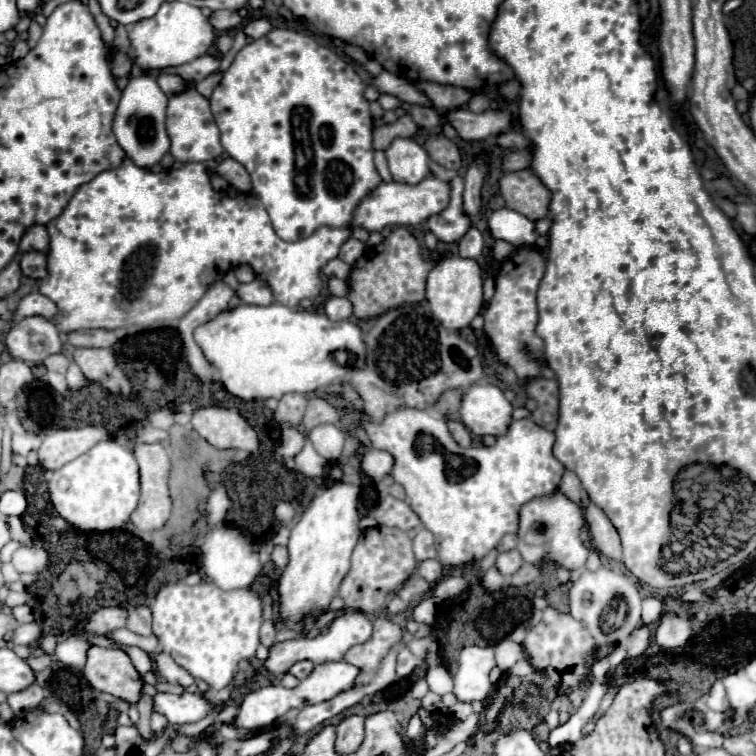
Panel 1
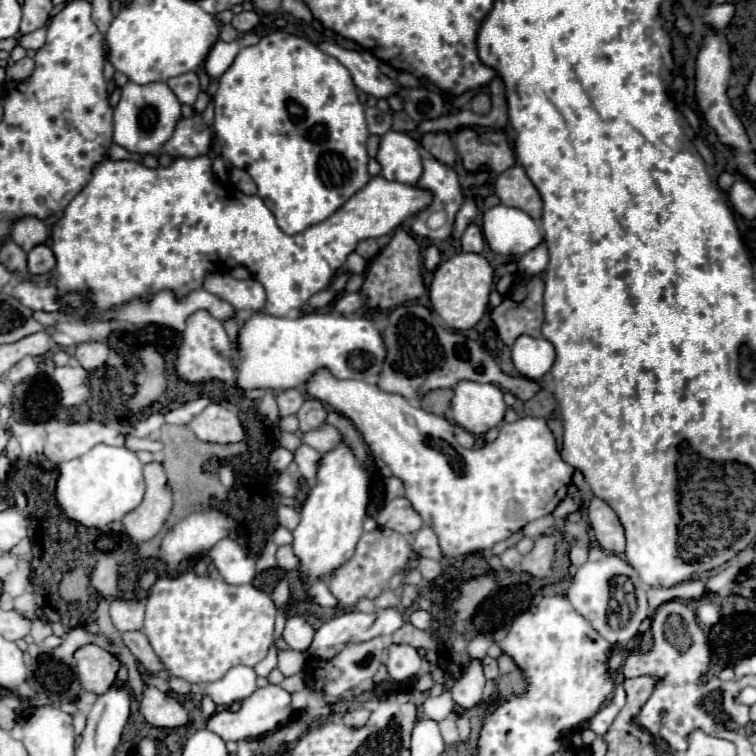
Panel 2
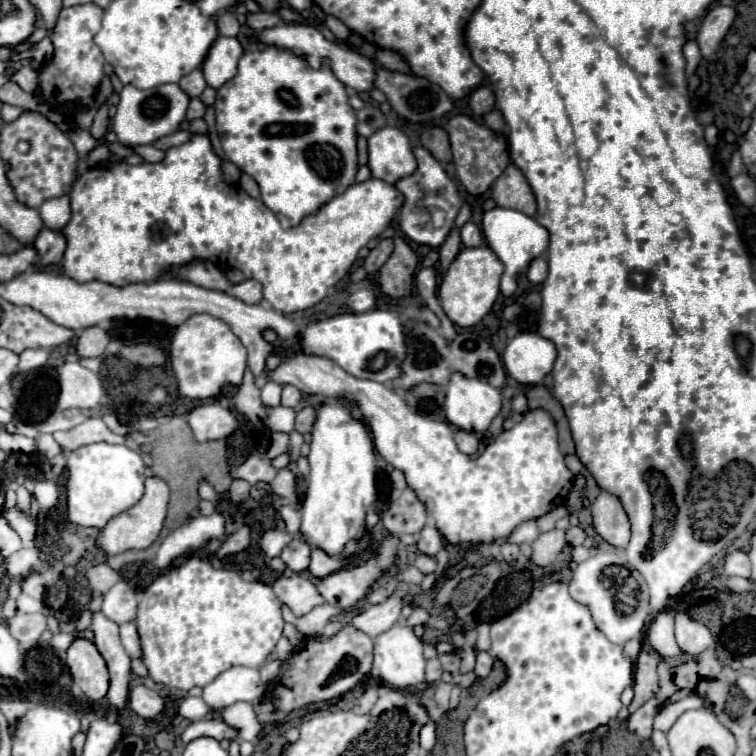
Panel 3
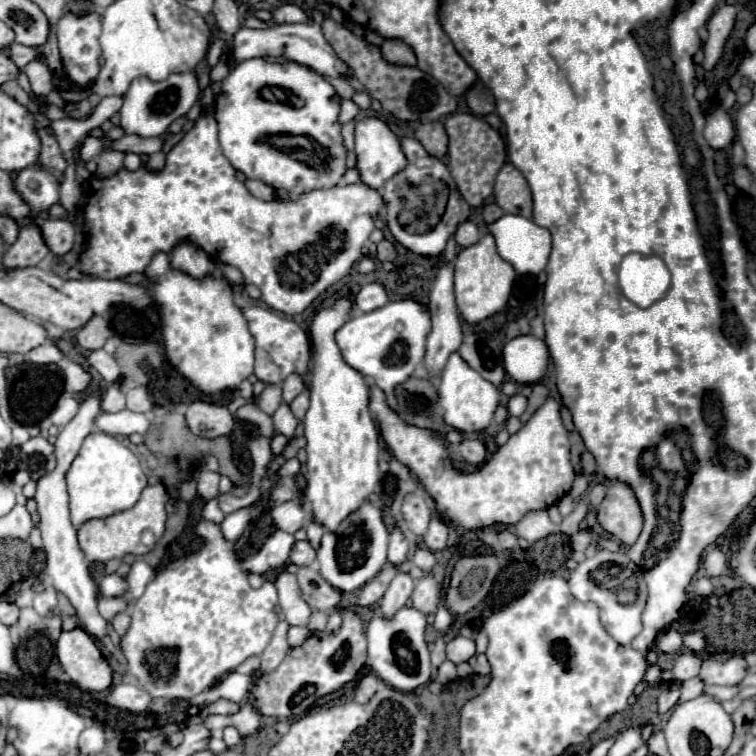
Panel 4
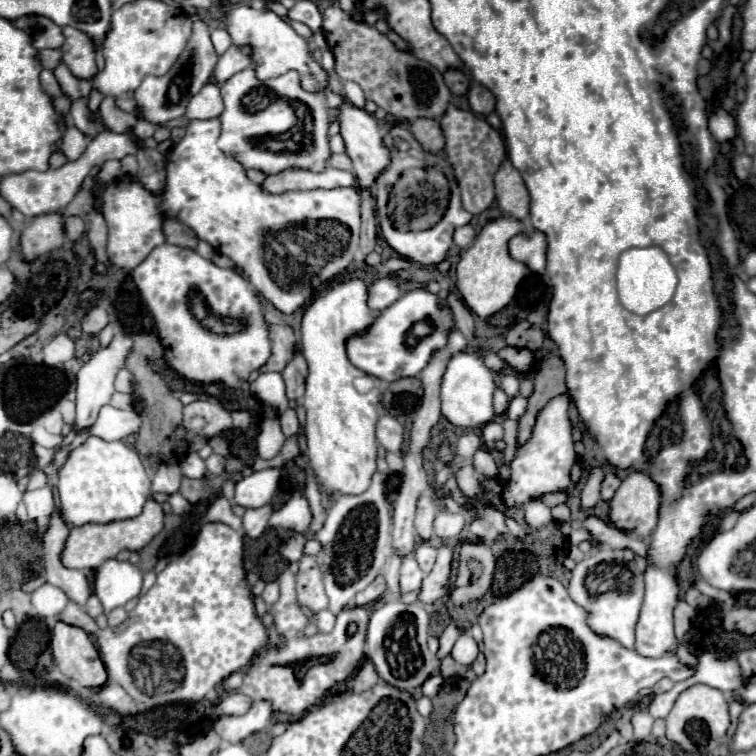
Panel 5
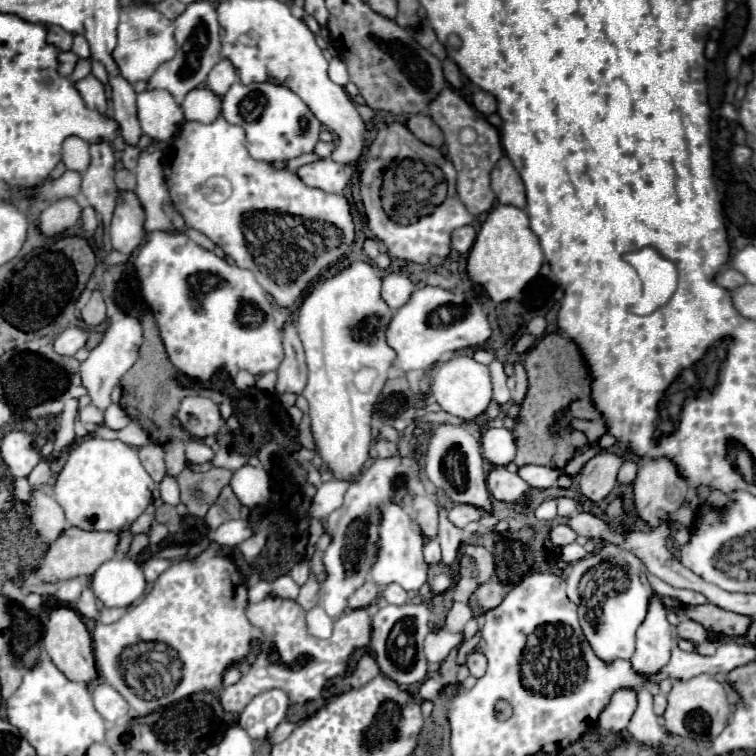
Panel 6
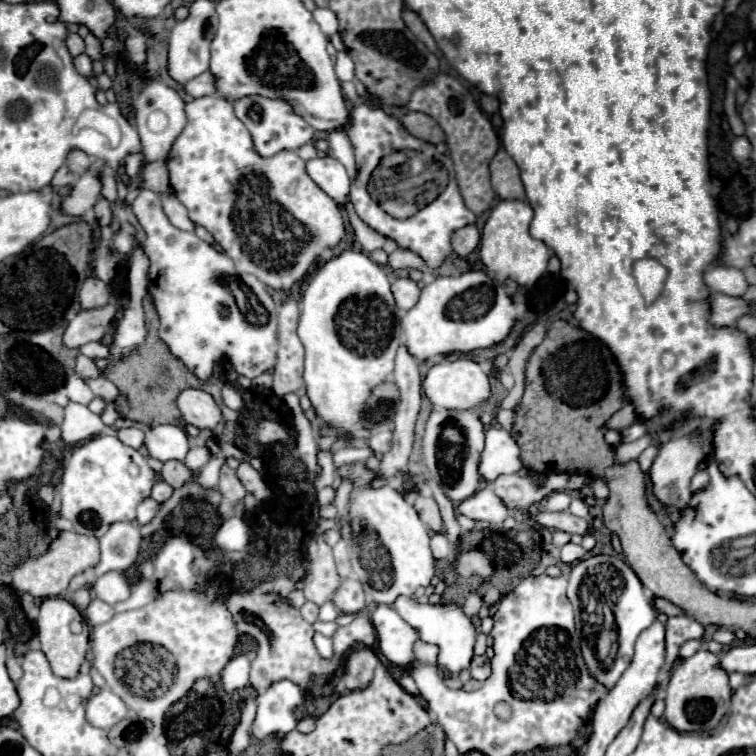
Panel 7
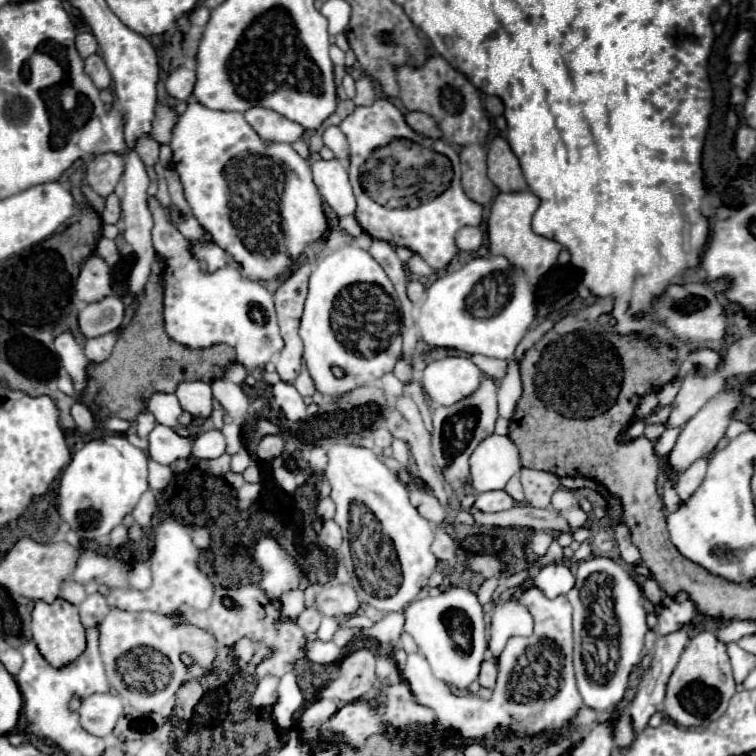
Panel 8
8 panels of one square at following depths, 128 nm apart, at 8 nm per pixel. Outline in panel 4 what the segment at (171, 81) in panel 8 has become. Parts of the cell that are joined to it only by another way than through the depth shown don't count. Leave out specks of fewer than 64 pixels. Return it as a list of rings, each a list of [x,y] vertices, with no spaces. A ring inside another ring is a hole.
[[[312,22],[312,24],[274,24],[268,30],[240,28],[232,36],[230,60],[234,64],[240,64],[240,62],[252,60],[252,58],[288,58],[288,60],[294,60],[298,64],[310,66],[316,72],[326,74],[326,76],[350,74],[350,68],[344,62],[338,60],[338,56],[334,54],[332,46],[324,38],[324,34],[320,30],[320,24],[316,24],[316,22]]]

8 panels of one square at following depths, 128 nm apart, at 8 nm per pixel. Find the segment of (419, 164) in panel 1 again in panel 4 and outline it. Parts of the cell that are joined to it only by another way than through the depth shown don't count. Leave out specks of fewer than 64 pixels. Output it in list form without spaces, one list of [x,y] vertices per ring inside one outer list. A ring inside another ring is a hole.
[[[364,116],[354,122],[354,152],[356,152],[356,170],[360,172],[360,182],[368,184],[372,190],[380,190],[386,180],[390,180],[396,172],[400,172],[406,166],[406,156],[400,148],[400,142],[396,136],[390,132],[390,128],[374,118],[374,116]]]

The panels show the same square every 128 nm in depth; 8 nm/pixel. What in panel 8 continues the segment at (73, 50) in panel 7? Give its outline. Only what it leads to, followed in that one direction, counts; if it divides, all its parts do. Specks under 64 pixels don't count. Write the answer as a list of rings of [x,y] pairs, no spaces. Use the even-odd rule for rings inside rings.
[[[84,32],[84,34],[76,36],[76,48],[78,48],[78,52],[80,52],[82,58],[88,58],[88,56],[92,56],[92,54],[98,52],[98,42],[96,42],[94,34]]]

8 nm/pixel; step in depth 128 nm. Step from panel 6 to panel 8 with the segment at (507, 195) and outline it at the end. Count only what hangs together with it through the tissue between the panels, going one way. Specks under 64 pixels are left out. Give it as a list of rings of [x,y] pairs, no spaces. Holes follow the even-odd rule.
[[[496,136],[488,146],[488,178],[498,186],[500,192],[528,188],[520,162],[502,136]]]

